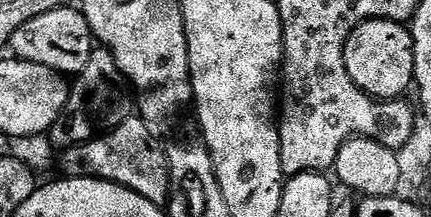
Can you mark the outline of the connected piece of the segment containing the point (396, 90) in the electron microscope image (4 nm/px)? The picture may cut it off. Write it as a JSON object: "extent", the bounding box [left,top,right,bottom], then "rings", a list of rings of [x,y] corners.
{"extent":[344,19,414,101],"rings":[[[369,19],[346,39],[344,61],[348,77],[365,95],[389,101],[402,99],[414,81],[414,39],[401,23],[386,19]]]}

